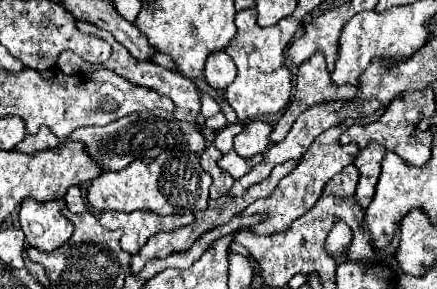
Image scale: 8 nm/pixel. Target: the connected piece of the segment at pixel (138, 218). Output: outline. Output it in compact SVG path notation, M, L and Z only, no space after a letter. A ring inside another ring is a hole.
M108 210L100 214L100 224L108 230L120 228L122 240L120 246L128 254L138 254L140 248L146 244L146 240L158 232L170 232L182 226L188 226L194 222L194 216L158 216L154 212L136 210L136 212L114 212Z

